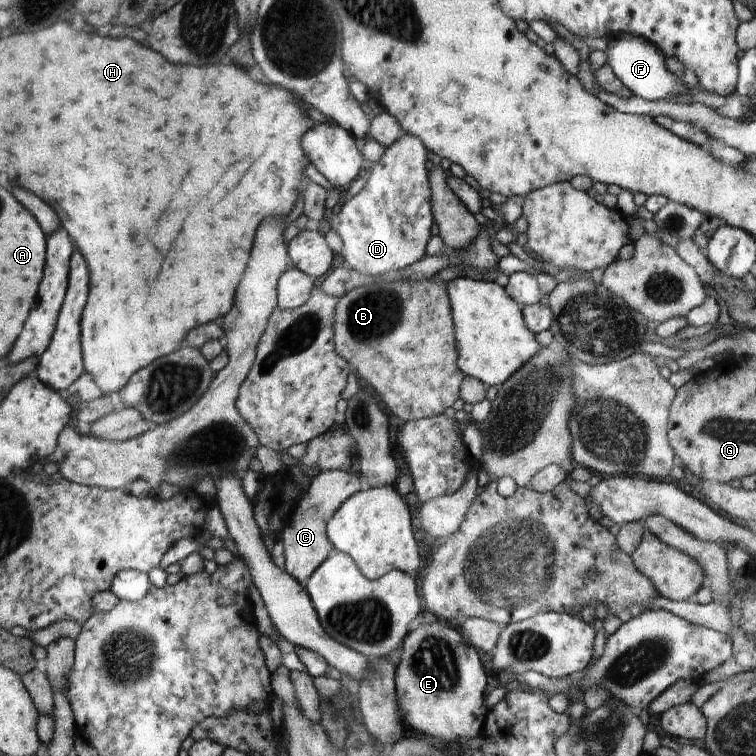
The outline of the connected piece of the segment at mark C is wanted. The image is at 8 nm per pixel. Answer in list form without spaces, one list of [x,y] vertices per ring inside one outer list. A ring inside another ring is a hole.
[[[358,470],[350,473],[340,471],[322,471],[314,475],[306,492],[296,504],[292,517],[288,518],[279,538],[283,544],[285,556],[284,570],[293,576],[303,587],[310,575],[328,558],[334,550],[334,545],[327,535],[327,522],[334,513],[355,492],[360,491],[360,473]]]

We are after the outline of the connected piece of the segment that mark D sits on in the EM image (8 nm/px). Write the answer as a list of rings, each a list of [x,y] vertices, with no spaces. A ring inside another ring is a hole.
[[[402,134],[375,162],[364,188],[344,201],[335,232],[342,239],[340,254],[346,266],[378,278],[390,270],[400,272],[425,257],[432,236],[430,228],[435,222],[428,152],[428,147],[417,136]]]

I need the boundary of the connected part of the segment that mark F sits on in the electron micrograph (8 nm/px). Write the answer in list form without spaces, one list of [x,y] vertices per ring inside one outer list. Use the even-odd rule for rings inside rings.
[[[620,33],[609,38],[607,63],[611,66],[616,78],[624,84],[633,95],[647,101],[669,100],[683,93],[685,84],[678,79],[665,65],[663,52],[658,45],[647,41],[643,37],[635,37],[628,33]]]

